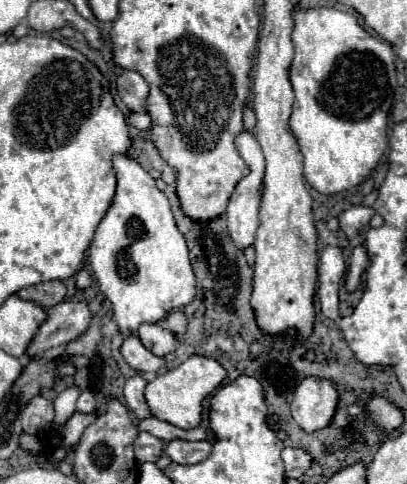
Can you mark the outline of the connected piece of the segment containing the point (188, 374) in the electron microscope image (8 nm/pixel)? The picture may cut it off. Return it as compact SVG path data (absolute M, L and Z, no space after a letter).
M189 356L181 366L157 376L145 388L145 398L151 408L151 414L163 422L169 422L177 428L195 428L203 420L203 400L209 398L225 380L227 370L213 358L207 356Z

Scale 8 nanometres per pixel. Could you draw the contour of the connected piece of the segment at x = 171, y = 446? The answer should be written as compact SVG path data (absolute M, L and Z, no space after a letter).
M171 440L165 446L165 454L177 464L199 464L211 454L211 442L187 442L187 440Z

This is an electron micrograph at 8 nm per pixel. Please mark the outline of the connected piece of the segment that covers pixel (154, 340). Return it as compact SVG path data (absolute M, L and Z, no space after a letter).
M143 324L137 330L139 340L143 342L143 346L147 350L151 350L155 356L167 356L171 352L175 352L175 334L171 334L169 330L161 328L159 324Z

